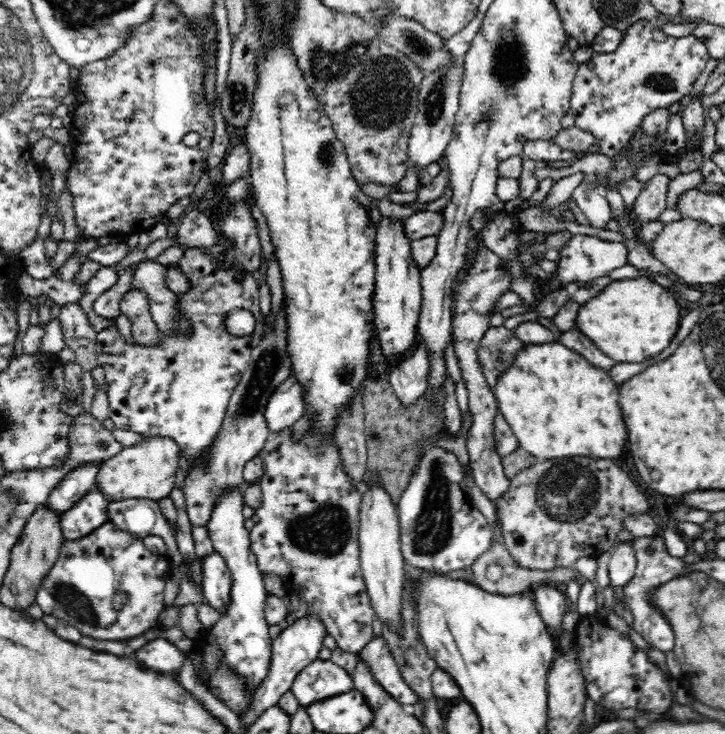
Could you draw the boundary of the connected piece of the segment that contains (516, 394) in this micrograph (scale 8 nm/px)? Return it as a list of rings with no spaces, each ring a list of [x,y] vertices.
[[[558,340],[546,342],[546,344],[524,344],[522,350],[516,354],[514,364],[512,364],[510,368],[506,368],[506,370],[498,376],[498,382],[496,382],[496,386],[494,386],[493,393],[496,397],[499,412],[504,415],[514,436],[518,438],[519,446],[527,450],[531,456],[536,457],[538,460],[546,461],[568,456],[590,456],[600,460],[614,460],[622,454],[622,448],[624,448],[624,444],[626,444],[628,430],[626,430],[626,424],[624,424],[624,418],[622,418],[622,410],[620,410],[620,404],[618,404],[618,386],[616,386],[613,380],[610,380],[609,372],[604,372],[604,370],[600,370],[600,368],[594,368],[594,365],[588,362],[581,354],[570,350]]]

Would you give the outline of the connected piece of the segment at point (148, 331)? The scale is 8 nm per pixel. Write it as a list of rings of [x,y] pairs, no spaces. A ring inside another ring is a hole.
[[[134,288],[128,290],[119,307],[121,314],[126,315],[132,323],[133,342],[142,346],[156,346],[160,342],[161,331],[151,316],[146,291]]]

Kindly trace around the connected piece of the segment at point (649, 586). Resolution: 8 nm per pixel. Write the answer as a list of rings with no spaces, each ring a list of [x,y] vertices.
[[[653,535],[651,537],[638,537],[631,543],[637,558],[637,567],[632,580],[622,587],[624,601],[629,606],[633,614],[633,627],[642,640],[654,650],[662,653],[673,650],[675,647],[675,634],[670,623],[664,618],[664,615],[651,604],[651,592],[661,584],[668,582],[672,577],[676,578],[685,575],[690,571],[698,570],[697,565],[686,564],[680,557],[671,556],[666,550],[664,539]]]

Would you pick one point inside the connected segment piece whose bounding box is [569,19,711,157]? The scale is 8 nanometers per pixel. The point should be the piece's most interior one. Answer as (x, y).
(612, 92)

